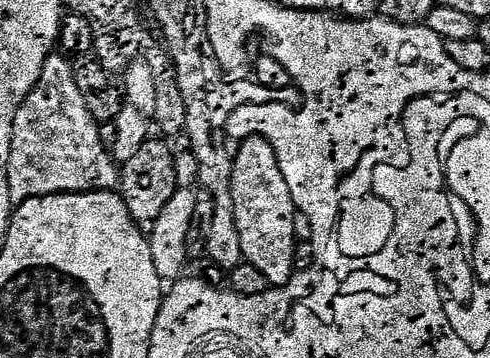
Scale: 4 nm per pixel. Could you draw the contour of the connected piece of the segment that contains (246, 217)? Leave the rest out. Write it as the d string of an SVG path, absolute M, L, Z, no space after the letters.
M250 137L238 146L239 154L233 157L231 170L232 211L235 213L236 233L239 236L240 251L246 264L259 269L260 278L266 281L268 286L285 286L296 272L295 265L295 219L297 212L295 204L290 197L289 186L278 166L277 157L273 147L261 137Z

